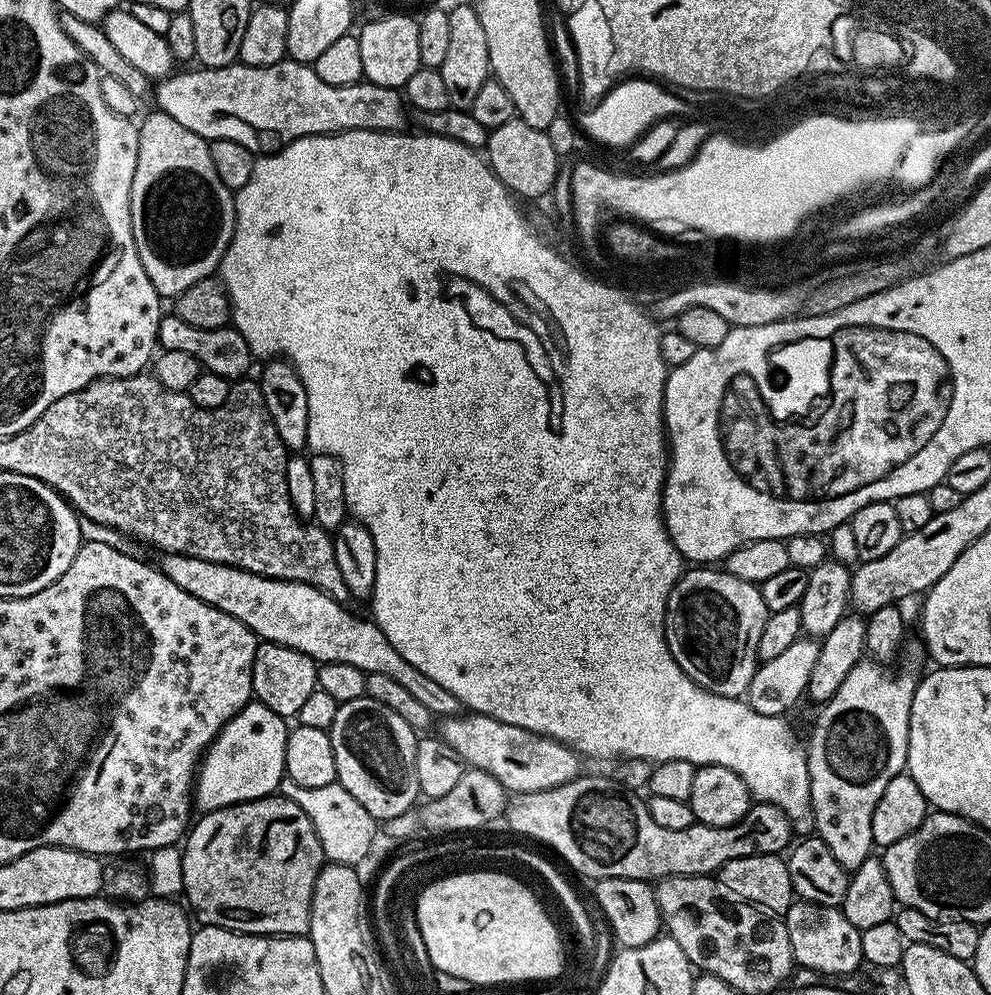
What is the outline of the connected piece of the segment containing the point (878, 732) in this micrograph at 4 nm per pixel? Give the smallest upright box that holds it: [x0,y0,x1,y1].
[806,658,918,870]

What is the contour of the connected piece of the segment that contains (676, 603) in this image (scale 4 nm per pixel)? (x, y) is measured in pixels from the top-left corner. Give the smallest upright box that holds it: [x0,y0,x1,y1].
[664,566,769,698]

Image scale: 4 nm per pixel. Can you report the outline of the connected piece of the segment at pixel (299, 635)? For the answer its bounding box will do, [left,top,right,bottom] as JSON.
[158,552,465,717]

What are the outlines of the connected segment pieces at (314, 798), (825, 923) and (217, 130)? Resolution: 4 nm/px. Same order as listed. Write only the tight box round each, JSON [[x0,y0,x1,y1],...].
[[278,775,378,866],[782,899,865,978],[154,58,406,154]]

